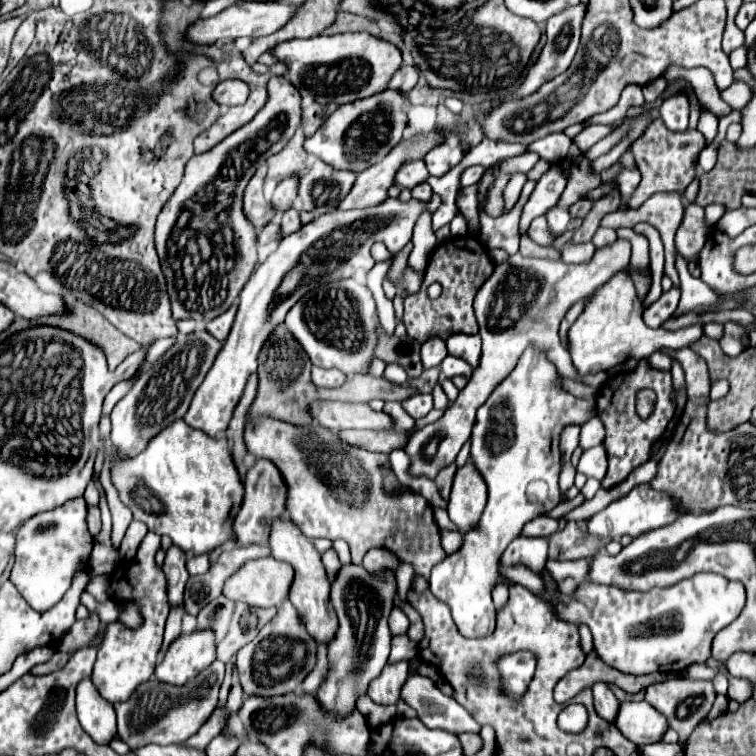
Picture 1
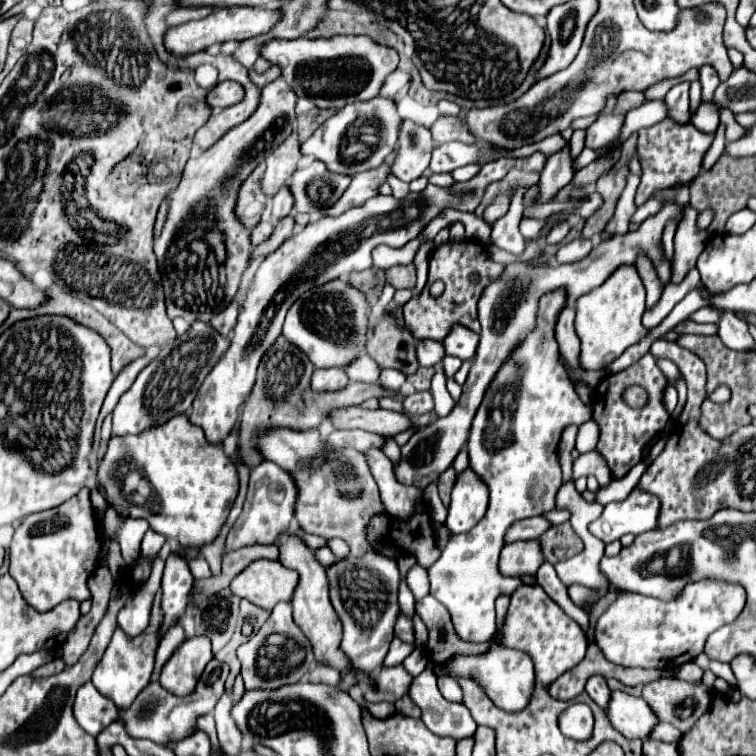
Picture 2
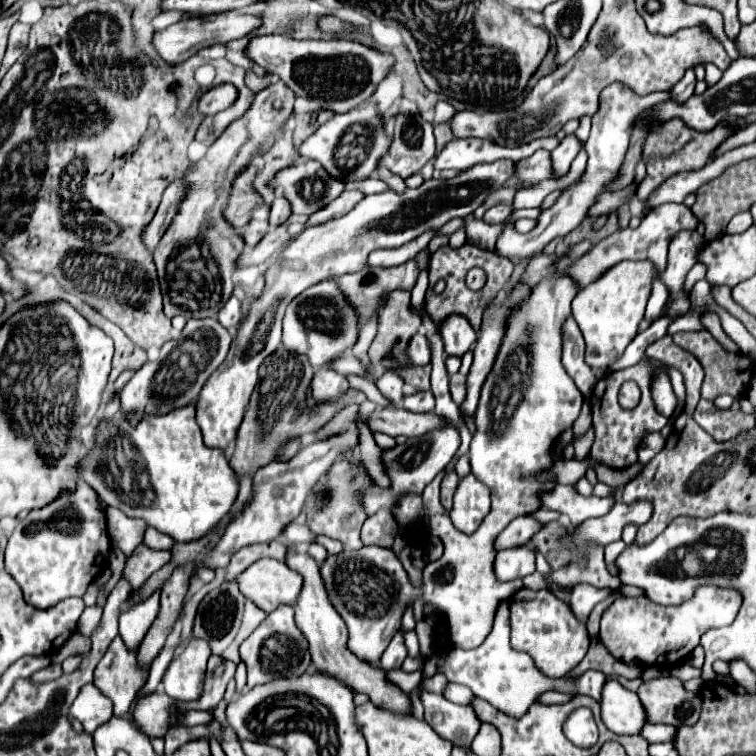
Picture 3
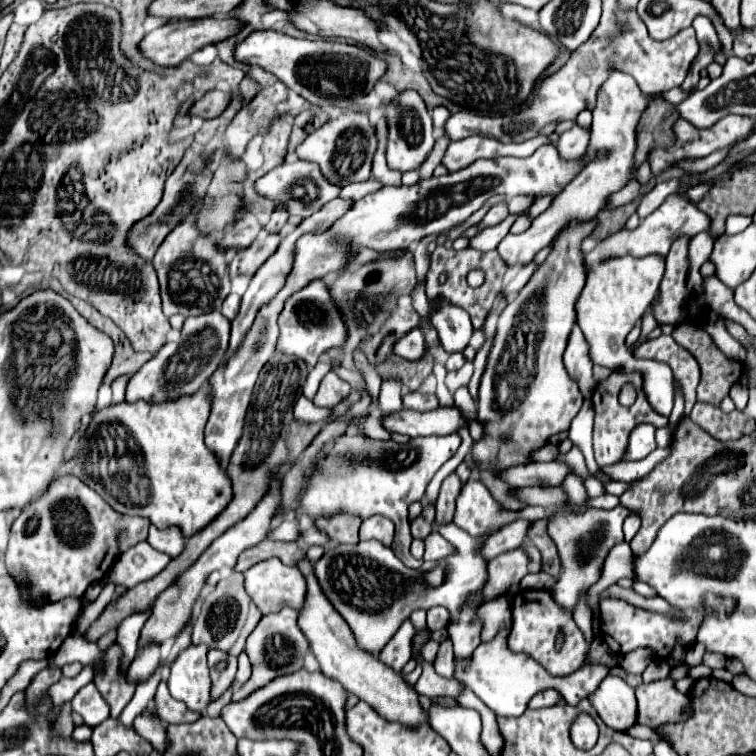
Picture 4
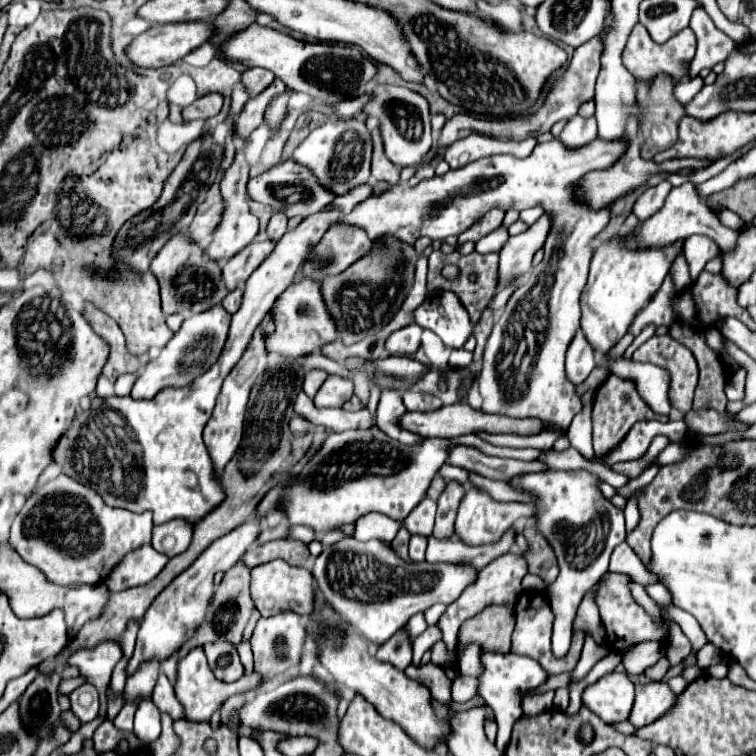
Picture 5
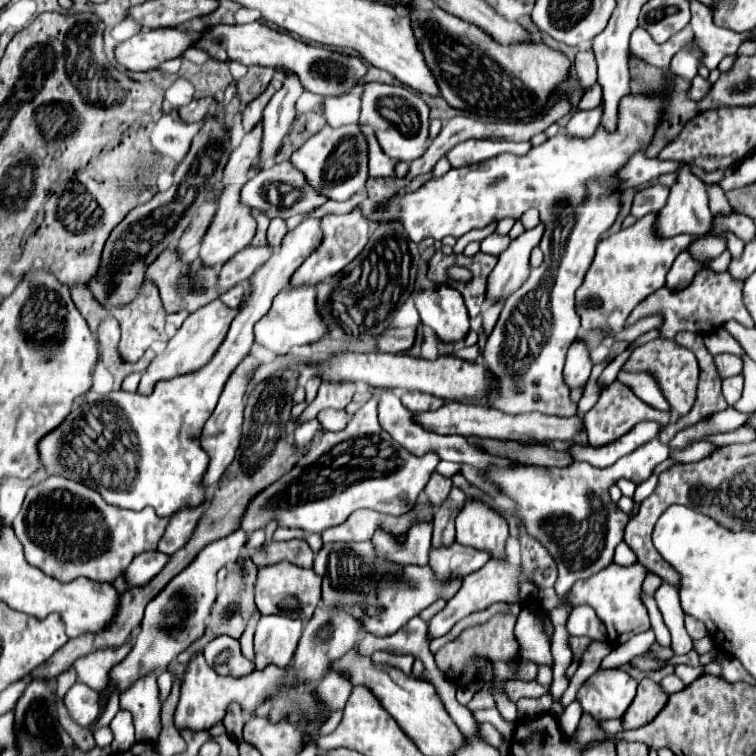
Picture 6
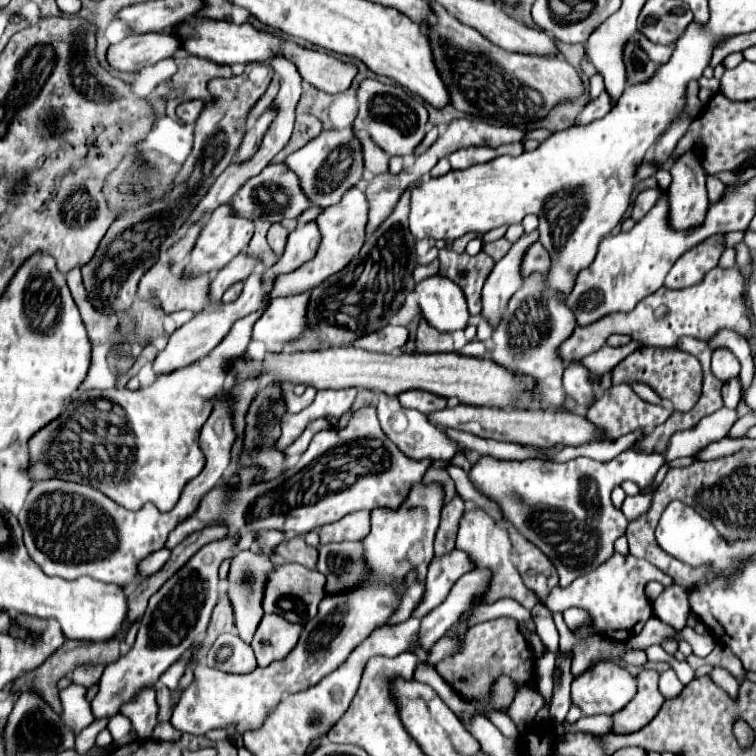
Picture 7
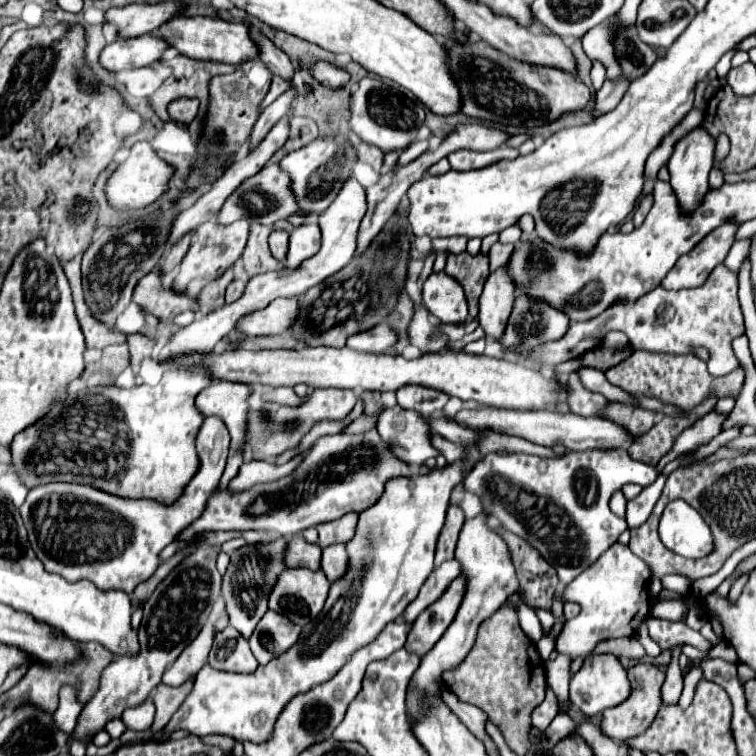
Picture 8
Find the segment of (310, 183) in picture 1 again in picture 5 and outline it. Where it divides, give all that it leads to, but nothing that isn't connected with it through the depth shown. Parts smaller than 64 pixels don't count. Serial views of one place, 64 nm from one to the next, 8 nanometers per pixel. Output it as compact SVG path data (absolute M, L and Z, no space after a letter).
M294 160L280 162L274 168L266 170L264 174L260 174L256 178L250 178L246 192L248 192L250 200L260 202L260 204L268 204L272 208L272 212L284 212L288 218L316 214L334 200L334 194L328 192L326 188L322 188L316 182L316 178L310 174L310 170L296 164Z

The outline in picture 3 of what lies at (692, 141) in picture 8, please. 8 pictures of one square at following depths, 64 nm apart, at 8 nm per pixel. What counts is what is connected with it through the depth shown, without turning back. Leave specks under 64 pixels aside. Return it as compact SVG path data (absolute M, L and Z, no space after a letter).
M662 204L658 208L654 208L638 228L624 228L618 230L614 234L610 234L608 238L600 240L590 252L586 252L586 256L580 256L578 260L574 260L574 264L570 264L570 276L580 284L580 288L584 288L586 284L594 282L600 274L604 274L610 266L622 262L622 260L652 260L656 264L656 268L660 272L664 272L664 260L666 260L666 248L670 244L670 240L680 232L680 230L696 230L700 224L700 220L694 216L694 212L684 206L684 204Z

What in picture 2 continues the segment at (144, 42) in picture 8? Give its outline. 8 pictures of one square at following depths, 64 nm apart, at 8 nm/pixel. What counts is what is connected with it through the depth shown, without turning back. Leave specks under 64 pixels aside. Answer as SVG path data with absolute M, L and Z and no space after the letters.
M222 8L222 10L216 10L214 14L210 14L206 18L168 28L168 32L164 34L164 48L168 54L174 54L174 56L194 54L194 52L206 50L208 46L212 46L216 42L246 40L246 38L258 36L262 32L268 32L278 18L280 18L278 10L258 10L256 12L252 8Z

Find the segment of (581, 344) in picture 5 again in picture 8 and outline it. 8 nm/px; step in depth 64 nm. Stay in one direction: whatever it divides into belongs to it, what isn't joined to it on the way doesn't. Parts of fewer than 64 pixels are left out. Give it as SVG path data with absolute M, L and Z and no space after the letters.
M570 374L568 378L568 406L572 412L582 416L598 416L606 404L610 404L602 394L586 390L576 374Z

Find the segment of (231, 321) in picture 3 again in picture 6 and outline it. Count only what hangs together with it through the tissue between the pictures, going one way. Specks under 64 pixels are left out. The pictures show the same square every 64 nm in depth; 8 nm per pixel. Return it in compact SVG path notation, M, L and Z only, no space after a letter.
M242 282L242 284L236 284L234 288L230 288L228 292L224 292L222 296L220 296L220 300L226 304L226 306L230 306L230 308L236 308L238 304L240 304L240 300L242 300L242 294L244 294L244 290L246 290L246 282Z

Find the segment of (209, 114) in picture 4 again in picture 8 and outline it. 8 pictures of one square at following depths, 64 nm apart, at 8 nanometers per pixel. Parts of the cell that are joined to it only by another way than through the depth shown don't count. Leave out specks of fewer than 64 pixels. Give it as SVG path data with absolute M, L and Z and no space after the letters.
M178 98L168 105L170 120L190 124L198 115L200 101L197 98Z

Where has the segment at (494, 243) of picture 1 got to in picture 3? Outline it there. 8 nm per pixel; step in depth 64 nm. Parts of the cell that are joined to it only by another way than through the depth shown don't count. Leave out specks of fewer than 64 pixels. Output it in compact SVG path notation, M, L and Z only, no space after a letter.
M626 84L606 86L600 92L600 108L592 116L590 138L584 146L584 150L588 152L586 172L580 176L580 180L576 184L568 186L560 194L560 198L554 202L552 208L548 208L540 214L534 230L530 230L528 234L518 234L512 228L512 224L506 226L506 230L500 234L500 238L496 242L496 250L502 256L516 256L520 260L526 260L530 256L540 254L540 250L548 242L552 242L554 238L564 238L568 232L572 232L584 218L588 218L588 210L594 206L596 198L618 178L618 172L620 172L624 158L626 158L626 152L630 148L630 132L632 132L636 118L642 112L646 112L648 108L652 108L660 102L668 102L668 100L672 100L670 92L654 92L654 94L648 94L648 96L638 96L632 88L626 88Z

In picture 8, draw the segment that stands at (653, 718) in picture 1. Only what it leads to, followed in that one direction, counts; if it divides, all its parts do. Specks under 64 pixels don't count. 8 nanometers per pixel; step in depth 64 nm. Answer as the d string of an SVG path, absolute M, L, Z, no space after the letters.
M592 654L584 660L582 668L572 674L570 680L570 700L572 704L582 710L588 716L600 714L606 708L612 708L620 702L624 702L630 694L630 682L626 678L626 668L614 654Z

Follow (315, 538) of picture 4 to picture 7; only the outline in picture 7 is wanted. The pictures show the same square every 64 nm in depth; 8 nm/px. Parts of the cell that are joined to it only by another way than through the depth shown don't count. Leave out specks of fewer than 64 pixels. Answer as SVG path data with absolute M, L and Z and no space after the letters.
M278 530L260 532L260 534L256 534L256 540L254 540L254 548L264 548L264 550L270 550L270 548L278 546L282 538L284 538L284 534L282 534L282 532L278 532Z

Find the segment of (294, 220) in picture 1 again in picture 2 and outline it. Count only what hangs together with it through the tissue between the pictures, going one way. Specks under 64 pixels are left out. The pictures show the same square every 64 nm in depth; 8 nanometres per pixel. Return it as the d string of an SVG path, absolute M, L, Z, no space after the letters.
M292 216L282 218L282 220L278 222L278 226L274 228L272 236L270 236L266 242L262 242L260 246L256 246L256 248L252 250L250 260L256 260L256 258L266 258L266 256L268 256L268 252L278 250L278 248L280 248L280 246L282 246L282 244L290 238L290 234L292 234L292 226L294 226Z

